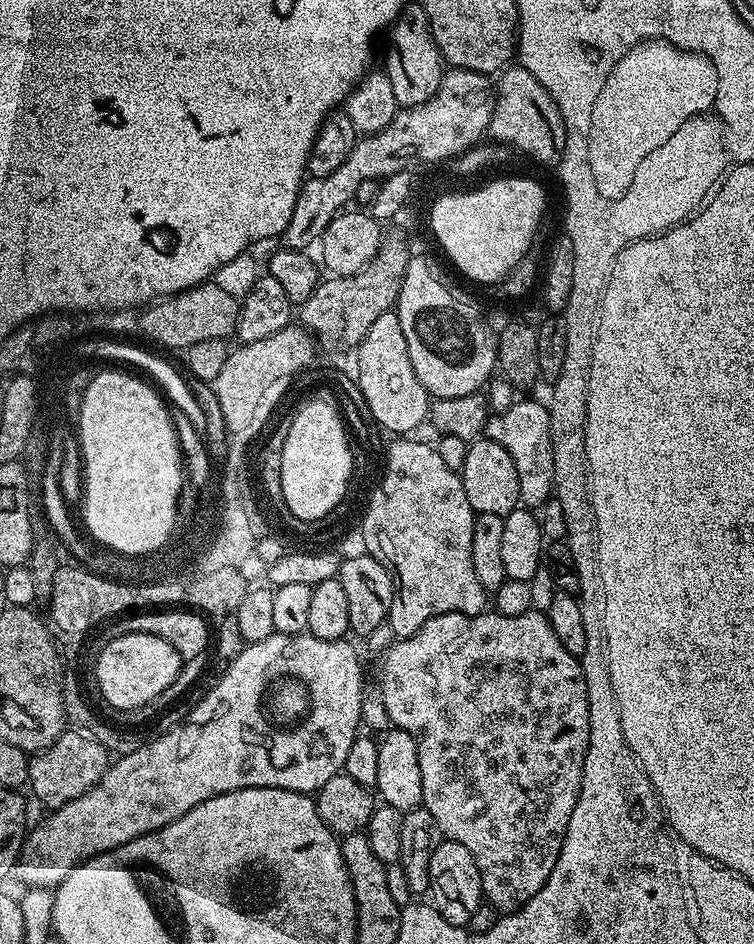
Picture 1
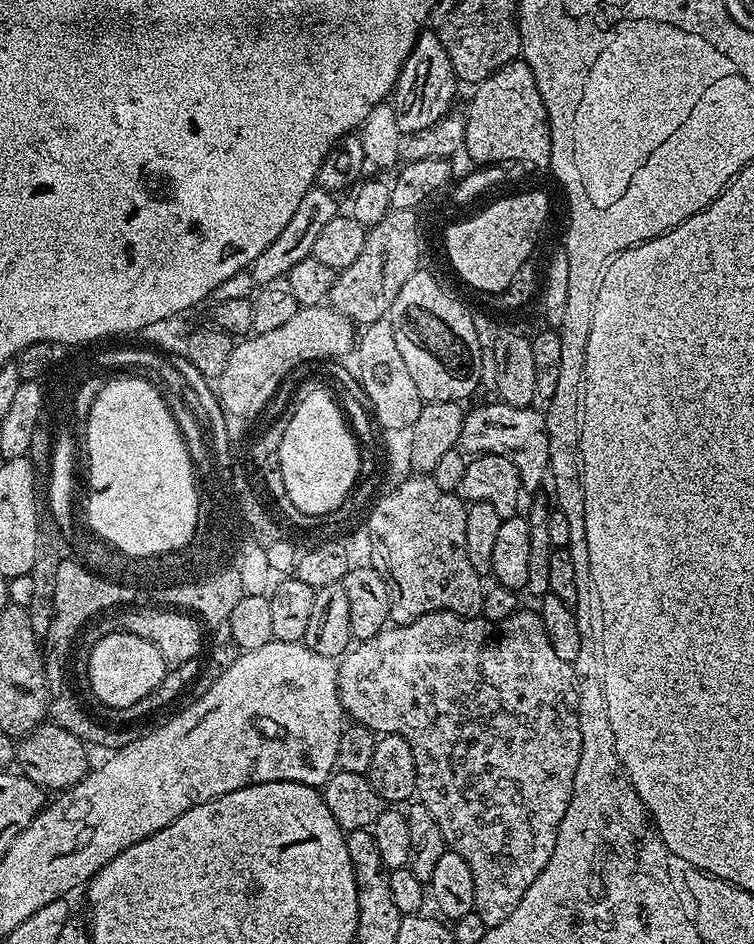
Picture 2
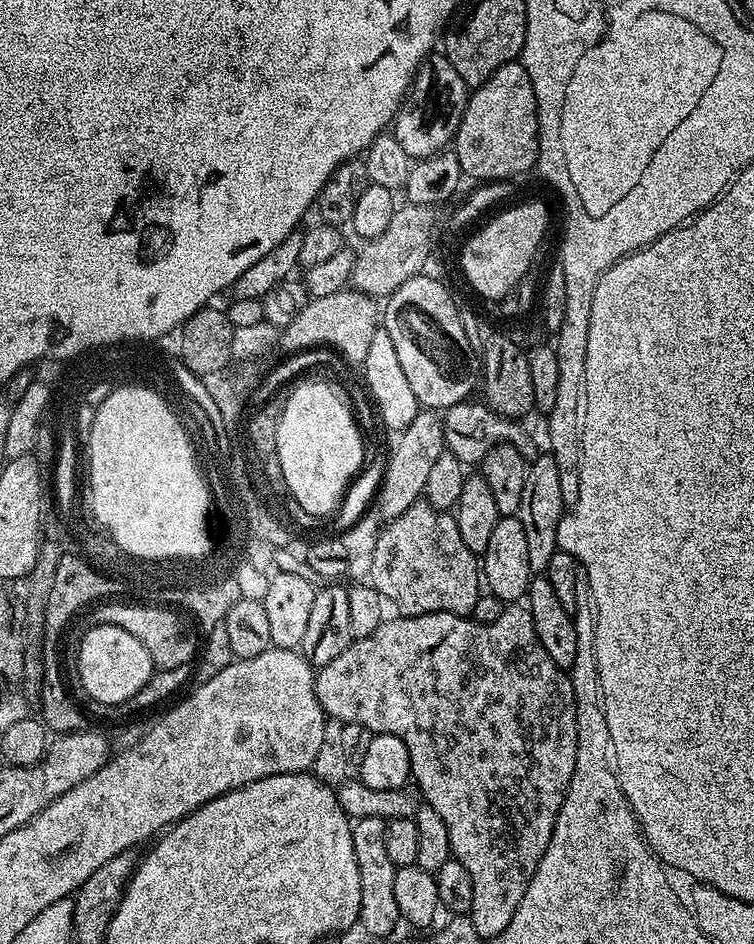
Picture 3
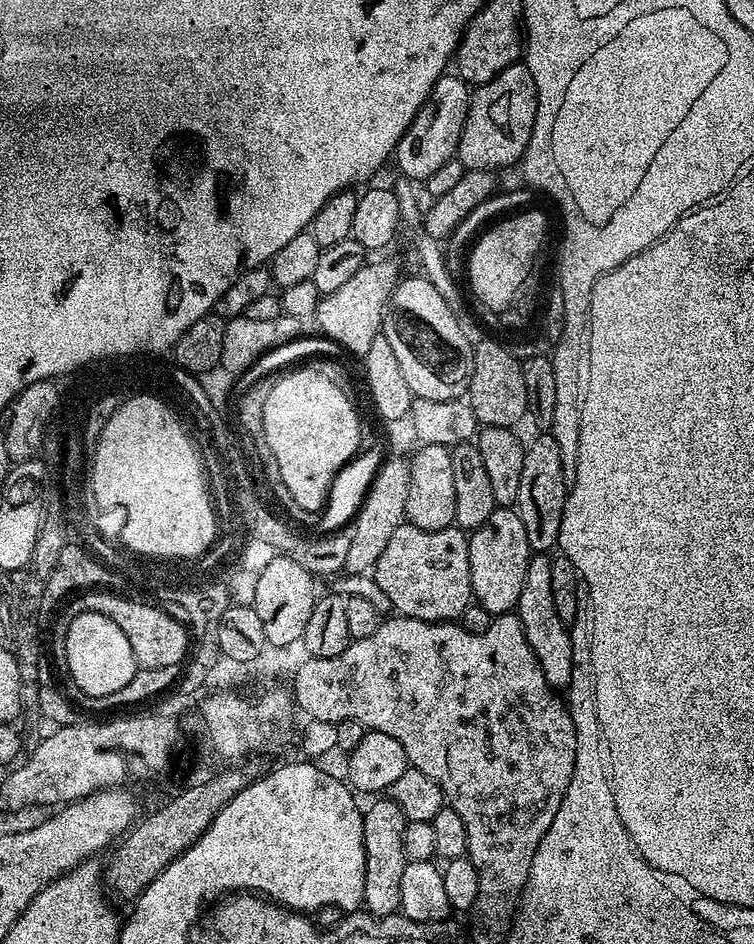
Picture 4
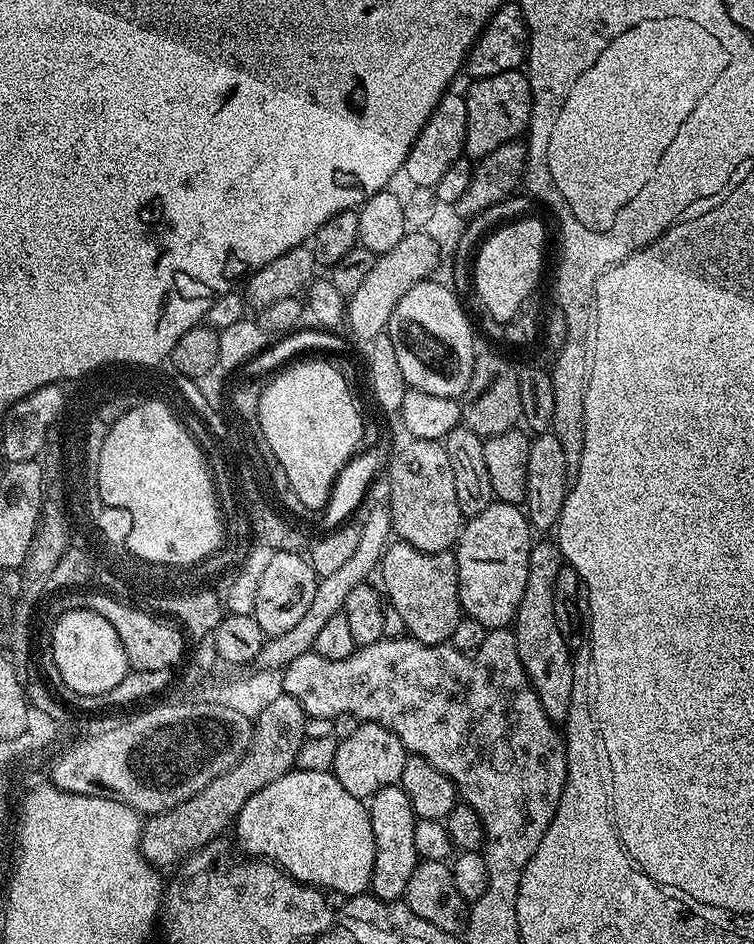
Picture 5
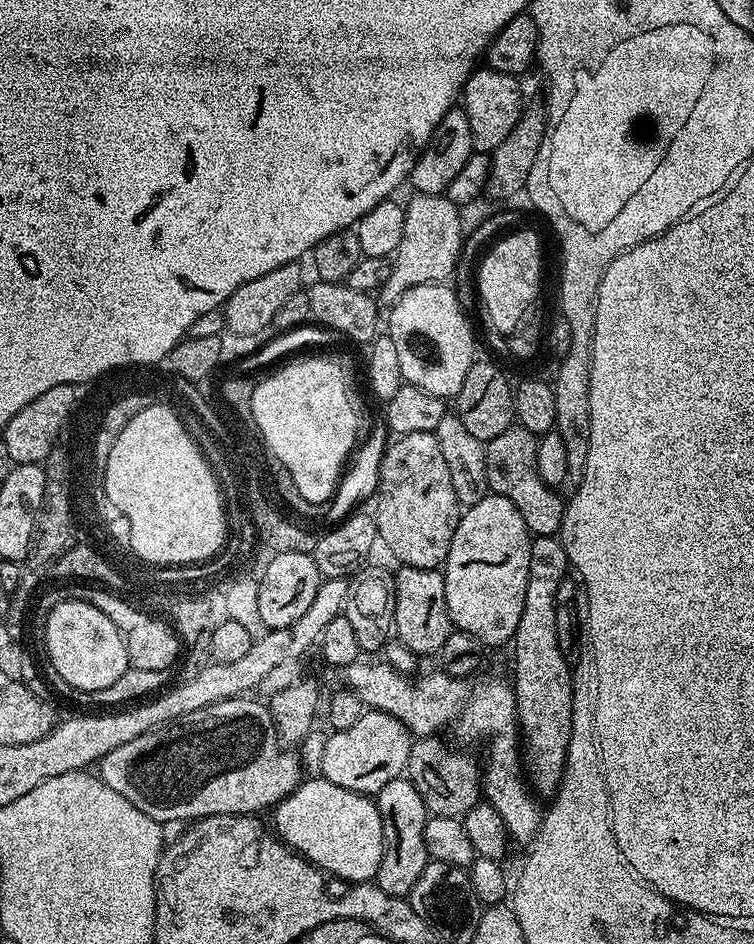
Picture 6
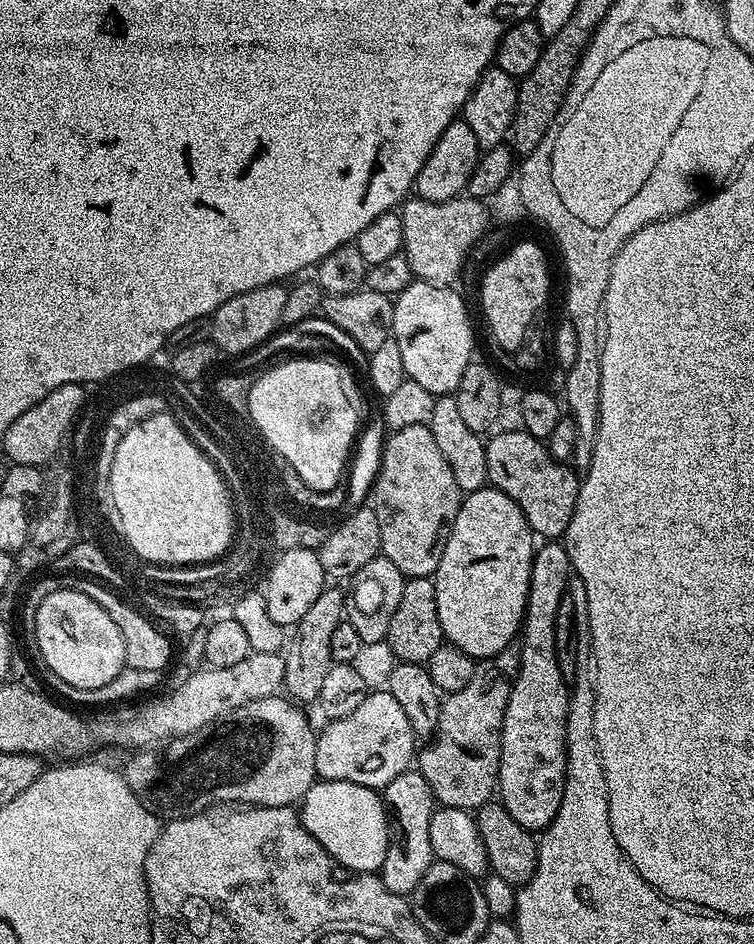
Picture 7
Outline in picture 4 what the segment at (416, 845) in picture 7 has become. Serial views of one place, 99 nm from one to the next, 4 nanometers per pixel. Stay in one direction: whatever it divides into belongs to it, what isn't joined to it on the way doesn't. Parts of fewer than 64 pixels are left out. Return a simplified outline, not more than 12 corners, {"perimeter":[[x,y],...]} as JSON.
{"perimeter":[[391,798],[364,814],[363,907],[394,916],[402,902],[408,821]]}

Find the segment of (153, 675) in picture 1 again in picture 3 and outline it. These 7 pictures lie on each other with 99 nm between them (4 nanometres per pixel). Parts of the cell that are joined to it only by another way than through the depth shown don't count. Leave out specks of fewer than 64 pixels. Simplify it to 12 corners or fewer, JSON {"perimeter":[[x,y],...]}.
{"perimeter":[[94,624],[76,672],[96,704],[124,704],[152,676],[146,646]]}

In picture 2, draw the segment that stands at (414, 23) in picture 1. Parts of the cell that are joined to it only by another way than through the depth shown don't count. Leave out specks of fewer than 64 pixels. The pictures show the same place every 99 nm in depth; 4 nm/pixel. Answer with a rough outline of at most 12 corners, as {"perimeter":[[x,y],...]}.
{"perimeter":[[421,31],[390,97],[401,134],[453,111],[458,81]]}

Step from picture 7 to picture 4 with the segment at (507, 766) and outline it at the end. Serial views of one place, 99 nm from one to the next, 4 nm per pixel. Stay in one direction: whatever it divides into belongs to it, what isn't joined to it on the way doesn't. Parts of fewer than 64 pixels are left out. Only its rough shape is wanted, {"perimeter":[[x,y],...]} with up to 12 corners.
{"perimeter":[[529,559],[514,612],[552,688],[574,670],[572,633],[554,610],[551,559]]}

